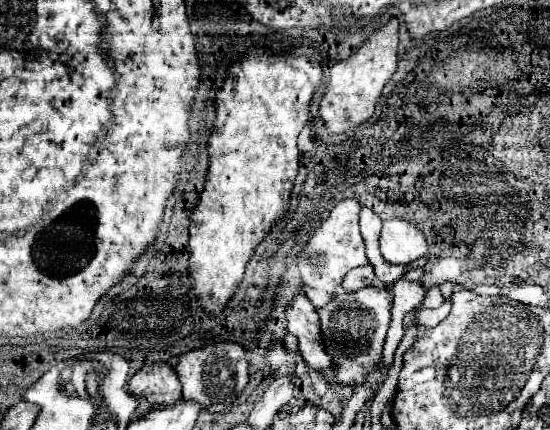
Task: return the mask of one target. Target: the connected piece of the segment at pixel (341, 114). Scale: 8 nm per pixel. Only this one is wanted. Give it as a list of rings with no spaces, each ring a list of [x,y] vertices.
[[[392,17],[386,25],[372,31],[364,45],[346,61],[330,67],[330,83],[320,101],[320,115],[328,133],[342,133],[366,121],[374,113],[374,103],[380,97],[384,83],[392,77],[398,63],[398,19]]]

